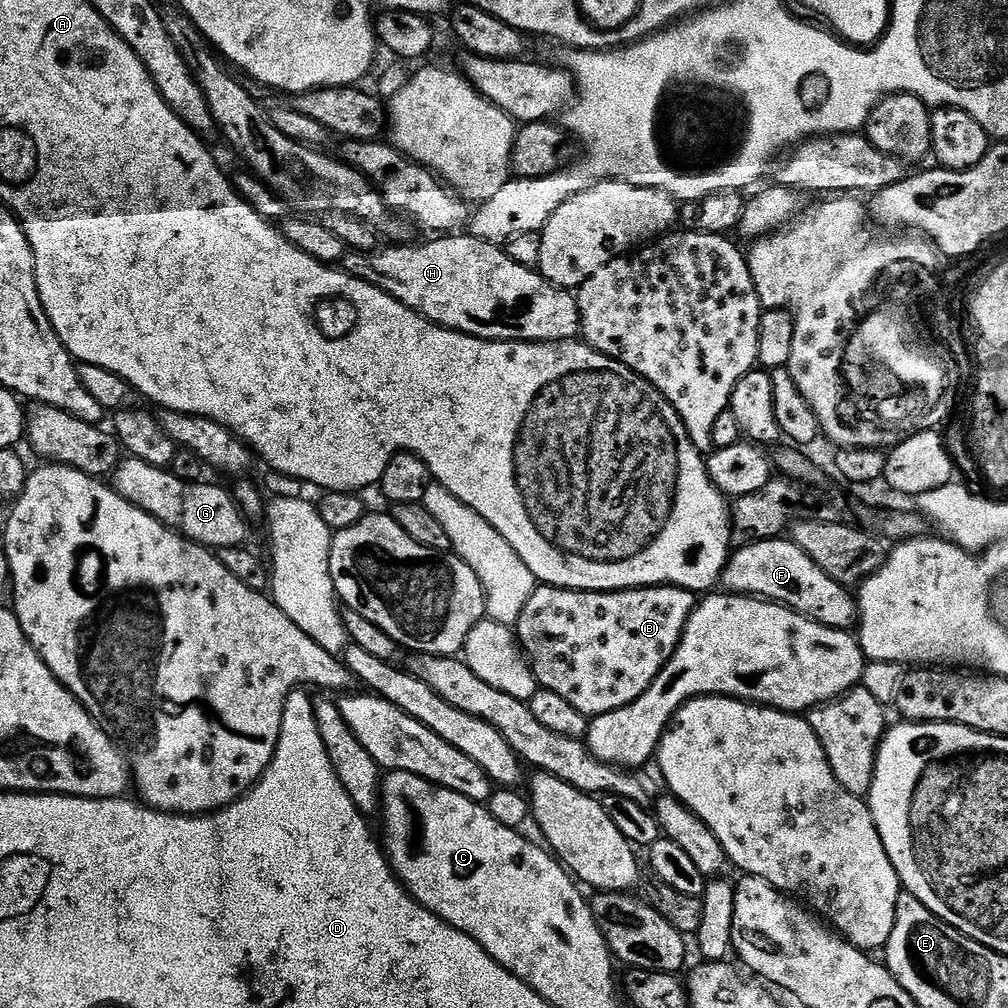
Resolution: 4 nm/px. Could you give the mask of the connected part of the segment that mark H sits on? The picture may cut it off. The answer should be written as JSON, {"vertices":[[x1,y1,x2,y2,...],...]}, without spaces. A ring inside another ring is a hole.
{"vertices":[[444,234,432,238,429,244,404,244,401,248,384,248,374,252,345,251,343,271,362,282,381,288,410,310,442,328,452,328,467,336,483,340,526,340,555,344,561,340,576,340,580,336,580,311,575,295,544,279,539,271,518,266,503,247,479,240,471,234]]}

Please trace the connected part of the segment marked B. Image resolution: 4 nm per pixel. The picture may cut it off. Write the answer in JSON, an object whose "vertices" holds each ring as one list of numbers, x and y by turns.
{"vertices":[[537,586,514,631,537,685,554,690,574,710,591,718,634,702,652,685,674,654,697,603,697,597,687,588,675,586,625,588,623,592,576,592,573,588]]}

